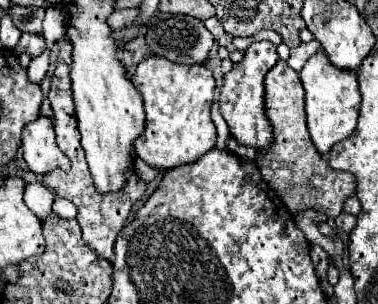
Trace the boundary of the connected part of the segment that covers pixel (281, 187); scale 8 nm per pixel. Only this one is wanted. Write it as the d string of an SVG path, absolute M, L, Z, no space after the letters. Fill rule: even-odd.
M278 60L266 74L266 114L274 128L274 144L266 152L258 152L256 164L262 178L292 212L314 208L326 218L336 218L342 212L346 198L356 194L356 180L350 172L330 168L328 160L314 148L306 128L304 88L300 76L296 70L290 70L284 60Z

